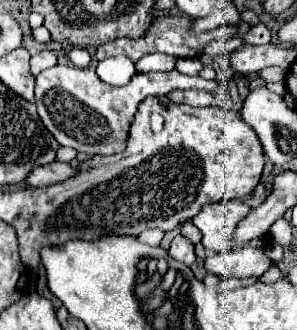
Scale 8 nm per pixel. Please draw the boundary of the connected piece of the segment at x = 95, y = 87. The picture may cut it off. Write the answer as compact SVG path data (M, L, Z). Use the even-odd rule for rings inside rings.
M54 65L36 77L36 107L44 127L60 145L88 155L114 155L126 147L138 103L148 95L162 97L174 89L182 89L182 77L186 75L176 69L166 73L136 73L128 85L110 87L92 69Z

